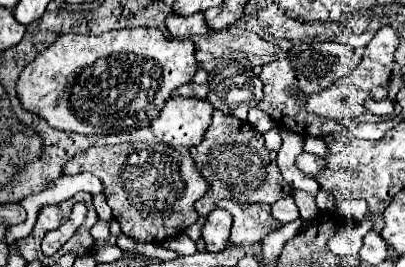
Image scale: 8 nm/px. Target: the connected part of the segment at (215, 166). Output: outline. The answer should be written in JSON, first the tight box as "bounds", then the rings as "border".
{"bounds":[189,111,293,217],"border":[[[221,111],[213,113],[213,121],[203,135],[203,141],[189,153],[195,159],[201,177],[209,183],[209,191],[195,203],[195,209],[201,217],[215,209],[215,201],[219,199],[231,199],[237,203],[275,203],[293,191],[283,181],[275,161],[277,153],[265,147],[263,135],[255,131],[247,121],[223,115]]]}

